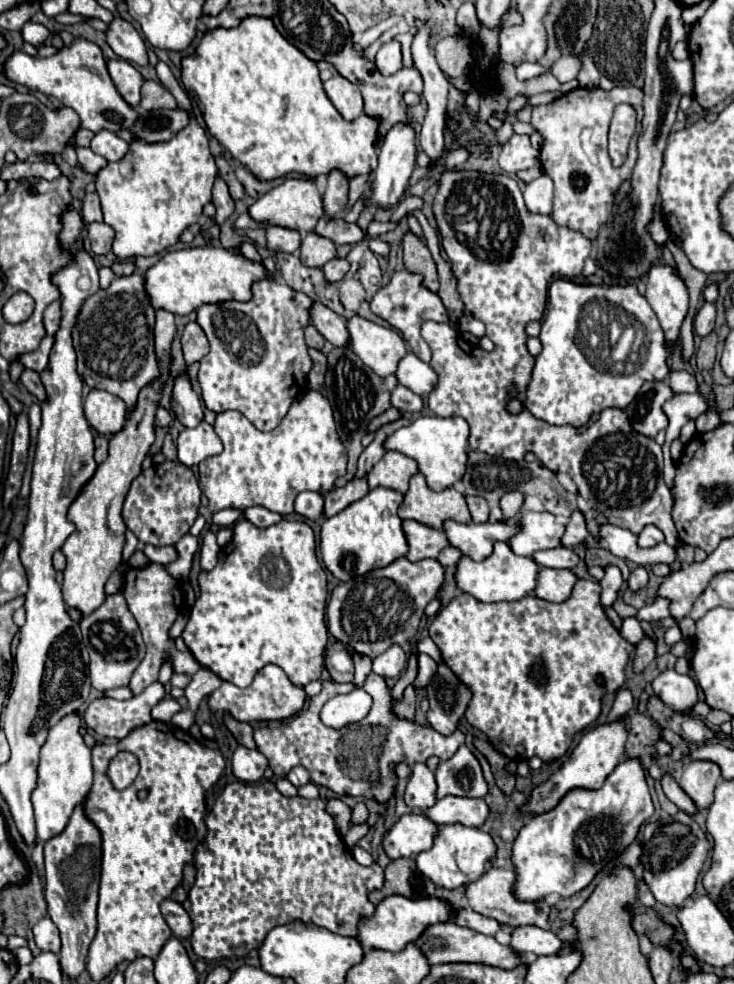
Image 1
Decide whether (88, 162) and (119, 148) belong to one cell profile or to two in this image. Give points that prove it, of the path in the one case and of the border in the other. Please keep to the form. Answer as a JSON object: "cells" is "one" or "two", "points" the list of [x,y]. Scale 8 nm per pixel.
{"cells":"two","points":[[91,147],[91,149],[96,154],[103,156],[109,163]]}

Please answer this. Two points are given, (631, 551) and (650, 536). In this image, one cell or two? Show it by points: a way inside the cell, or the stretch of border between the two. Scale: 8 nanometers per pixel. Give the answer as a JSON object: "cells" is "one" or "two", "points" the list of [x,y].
{"cells":"two","points":[[638,535],[637,543],[638,546],[640,546],[640,548],[653,548],[654,546],[657,546],[660,542],[664,541]]}

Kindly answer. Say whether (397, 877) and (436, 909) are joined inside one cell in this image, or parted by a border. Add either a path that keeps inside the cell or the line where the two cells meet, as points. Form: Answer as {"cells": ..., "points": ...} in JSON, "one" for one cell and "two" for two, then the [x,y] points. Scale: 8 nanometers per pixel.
{"cells":"two","points":[[376,905],[378,905],[382,900],[384,900],[384,898],[393,895],[405,896],[410,900],[419,900],[420,898],[434,897]]}

